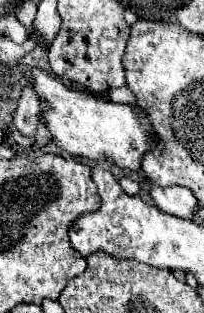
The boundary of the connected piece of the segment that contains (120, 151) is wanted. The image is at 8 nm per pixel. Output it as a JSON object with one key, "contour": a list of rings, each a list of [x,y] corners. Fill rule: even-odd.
{"contour":[[[25,67],[23,75],[27,85],[39,97],[41,119],[51,133],[55,145],[69,155],[81,155],[97,161],[109,161],[127,171],[139,171],[141,159],[155,145],[153,129],[143,113],[137,113],[131,105],[115,105],[107,99],[99,99],[91,93],[71,91],[57,77],[39,67]]]}

